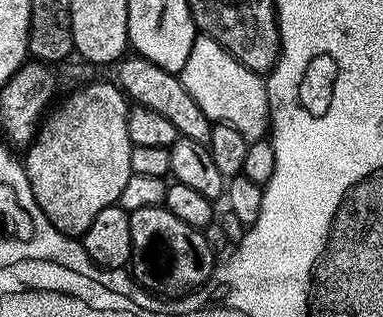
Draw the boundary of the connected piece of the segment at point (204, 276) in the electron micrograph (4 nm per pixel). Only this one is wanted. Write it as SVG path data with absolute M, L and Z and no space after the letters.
M160 205L130 212L133 249L129 271L146 291L160 297L182 297L198 291L215 274L217 255L210 251L198 226L190 227L181 216L165 208Z

